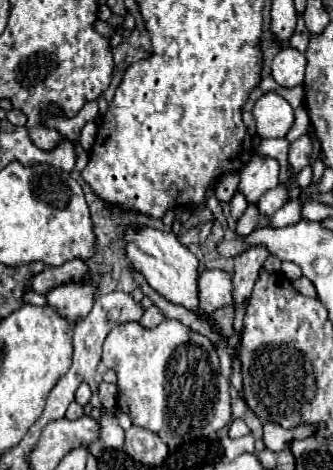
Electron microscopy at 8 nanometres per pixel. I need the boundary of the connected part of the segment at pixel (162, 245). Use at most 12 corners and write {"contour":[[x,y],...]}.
{"contour":[[126,230],[132,266],[168,302],[206,320],[198,260],[172,232]]}

